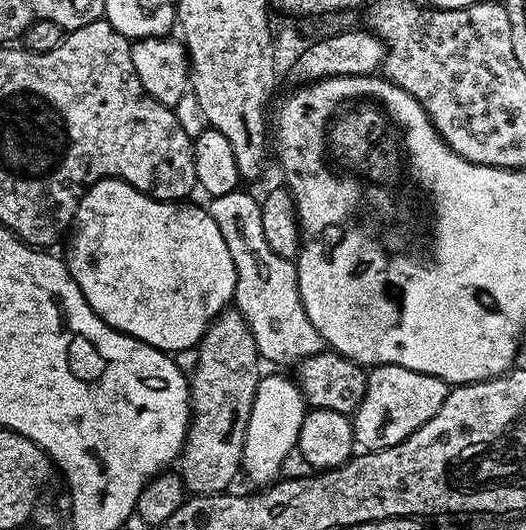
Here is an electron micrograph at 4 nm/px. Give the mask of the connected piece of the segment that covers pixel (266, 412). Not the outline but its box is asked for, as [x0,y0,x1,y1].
[241,374,307,489]

